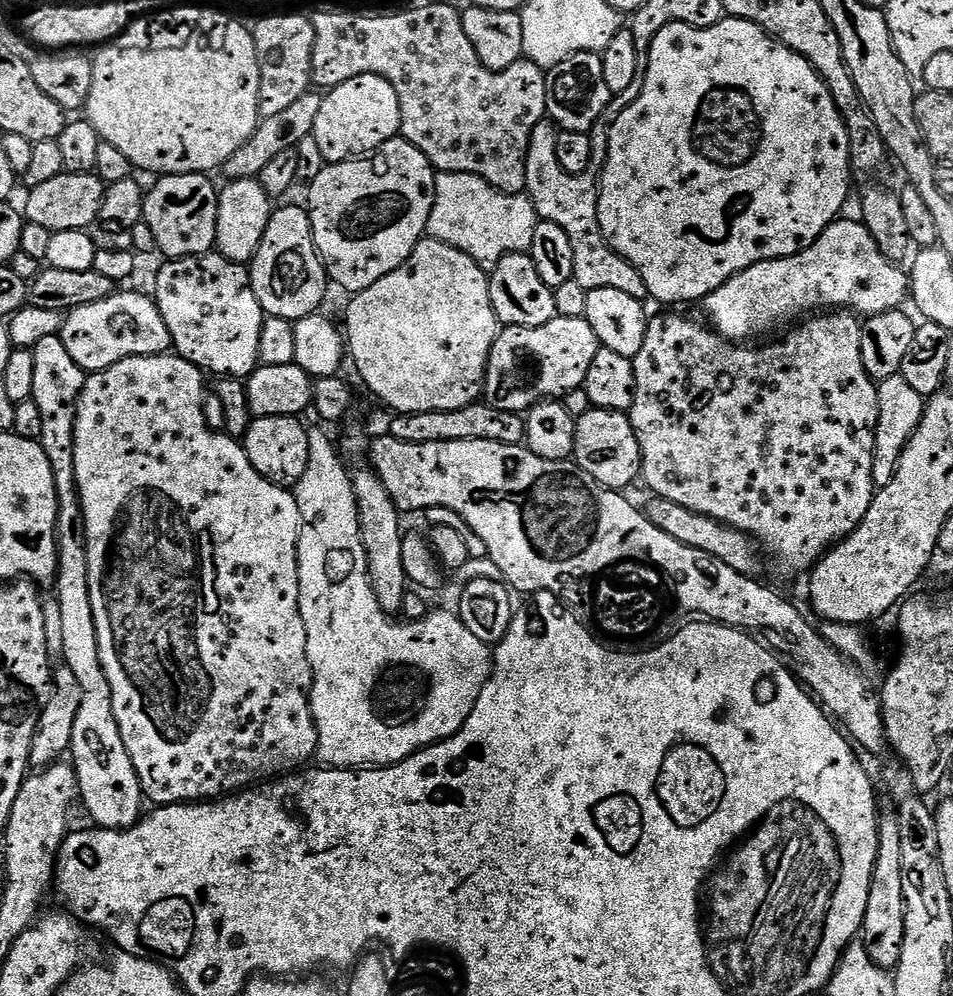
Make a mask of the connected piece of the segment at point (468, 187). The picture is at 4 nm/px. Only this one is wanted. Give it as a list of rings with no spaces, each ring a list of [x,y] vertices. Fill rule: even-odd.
[[[441,172],[436,178],[436,197],[428,219],[427,235],[438,242],[446,242],[462,250],[485,269],[495,268],[497,262],[512,252],[528,252],[534,242],[538,217],[531,200],[524,194],[495,191],[481,176],[465,172]]]

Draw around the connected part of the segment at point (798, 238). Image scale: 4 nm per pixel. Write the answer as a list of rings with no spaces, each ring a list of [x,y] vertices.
[[[725,18],[719,20],[718,23],[709,28],[695,28],[693,24],[681,24],[679,22],[662,26],[662,30],[658,30],[658,34],[652,40],[650,54],[648,55],[648,66],[643,73],[642,79],[644,81],[644,89],[640,91],[640,96],[633,104],[623,108],[619,116],[615,117],[613,124],[616,125],[613,128],[609,127],[607,129],[608,158],[602,164],[604,173],[599,173],[598,176],[598,191],[600,193],[600,197],[598,198],[598,222],[600,223],[602,234],[610,247],[622,258],[626,258],[626,262],[630,262],[634,266],[634,270],[638,270],[638,274],[642,274],[642,282],[646,282],[646,290],[653,301],[656,299],[661,300],[664,304],[668,304],[664,306],[688,304],[691,300],[696,300],[696,302],[703,301],[705,296],[710,295],[714,290],[722,287],[730,277],[737,276],[742,270],[746,270],[758,262],[777,260],[778,258],[786,258],[799,252],[805,252],[843,213],[840,211],[843,210],[844,203],[848,200],[848,191],[851,190],[852,179],[854,179],[852,155],[850,154],[850,134],[846,130],[846,122],[842,118],[842,114],[838,110],[838,106],[826,86],[826,82],[816,72],[815,66],[806,58],[802,58],[802,54],[790,50],[790,46],[786,46],[781,40],[776,40],[769,32],[762,30],[762,26],[739,18]]]

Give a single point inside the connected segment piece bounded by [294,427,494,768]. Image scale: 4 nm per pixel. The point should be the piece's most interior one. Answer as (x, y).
(380, 692)

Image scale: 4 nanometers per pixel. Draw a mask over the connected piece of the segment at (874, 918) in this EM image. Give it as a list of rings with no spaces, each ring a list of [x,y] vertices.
[[[895,811],[880,812],[878,826],[878,858],[870,882],[870,898],[866,901],[866,918],[862,943],[870,958],[880,968],[894,970],[902,958],[902,938],[906,934],[906,894],[902,890],[902,830]]]

